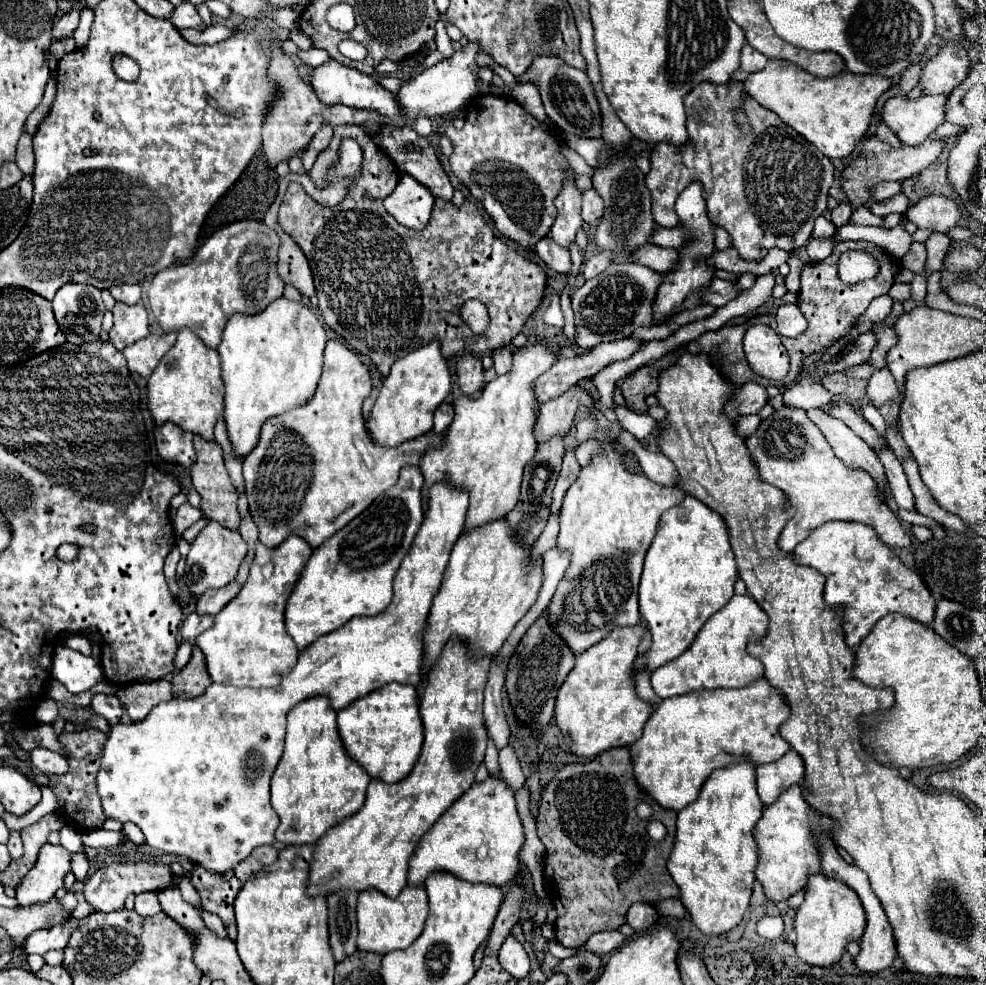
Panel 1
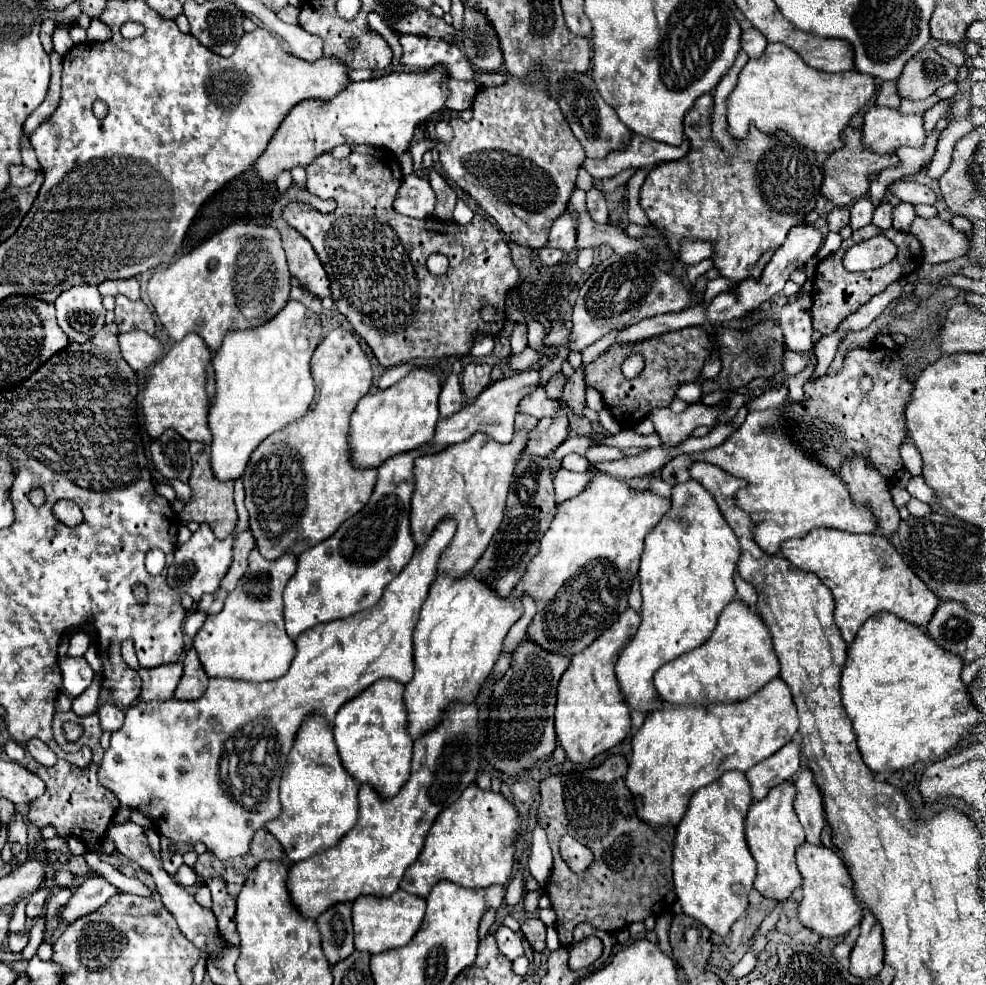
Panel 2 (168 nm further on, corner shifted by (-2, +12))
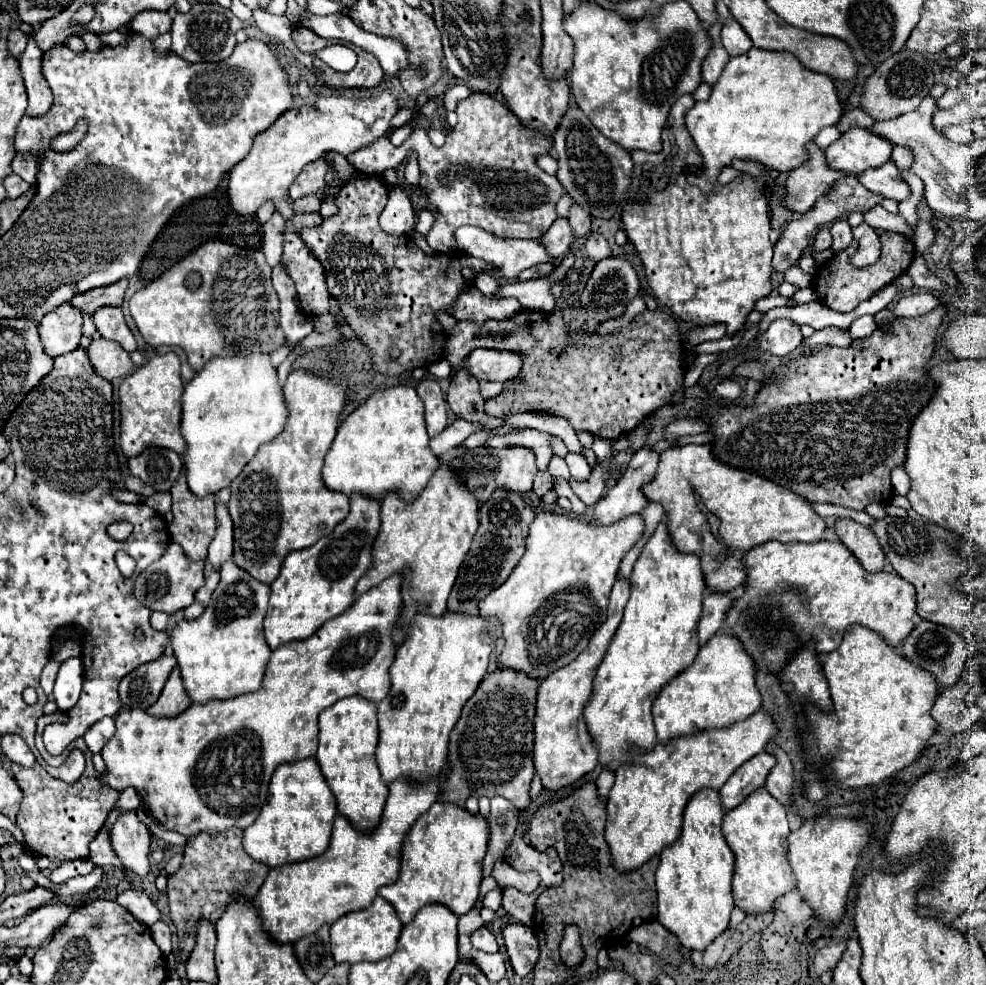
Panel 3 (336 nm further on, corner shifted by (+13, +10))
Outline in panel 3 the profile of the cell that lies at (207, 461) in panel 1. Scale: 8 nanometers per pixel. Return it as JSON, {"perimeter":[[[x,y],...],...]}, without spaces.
{"perimeter":[[[185,472],[173,482],[171,486],[171,496],[173,496],[173,522],[169,524],[169,536],[173,542],[177,542],[183,552],[187,554],[189,560],[205,560],[207,558],[207,548],[213,540],[215,534],[215,496],[209,494],[205,498],[197,498],[189,492],[189,486],[185,482]]]}

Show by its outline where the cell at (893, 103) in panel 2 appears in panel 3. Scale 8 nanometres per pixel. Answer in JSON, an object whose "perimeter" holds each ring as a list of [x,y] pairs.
{"perimeter":[[[853,108],[853,110],[843,112],[843,116],[841,116],[841,120],[839,120],[837,128],[839,128],[839,132],[841,132],[841,134],[845,134],[847,130],[851,130],[851,128],[855,128],[855,126],[859,126],[859,128],[871,128],[873,124],[875,124],[875,120],[873,120],[873,118],[869,118],[863,110]]]}

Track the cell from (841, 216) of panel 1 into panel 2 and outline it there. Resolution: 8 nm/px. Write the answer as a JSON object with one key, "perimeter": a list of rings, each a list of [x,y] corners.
{"perimeter":[[[846,206],[842,208],[834,208],[830,214],[828,214],[828,228],[832,232],[838,232],[842,226],[846,226],[850,222],[850,210]]]}

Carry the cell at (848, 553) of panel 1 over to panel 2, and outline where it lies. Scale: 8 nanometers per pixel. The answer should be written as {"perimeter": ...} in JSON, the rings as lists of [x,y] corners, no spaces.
{"perimeter":[[[816,528],[804,538],[784,542],[780,552],[800,570],[818,574],[830,588],[836,602],[836,624],[848,644],[854,640],[858,628],[880,610],[888,610],[916,626],[926,626],[938,607],[937,596],[928,590],[910,566],[904,564],[892,542],[880,534],[852,534],[836,528]]]}

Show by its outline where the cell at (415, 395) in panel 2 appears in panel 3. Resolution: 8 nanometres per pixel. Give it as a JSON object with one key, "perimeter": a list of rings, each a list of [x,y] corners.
{"perimeter":[[[393,386],[369,396],[365,404],[339,426],[325,456],[321,476],[329,490],[347,496],[361,494],[383,500],[387,492],[395,492],[405,502],[413,502],[439,466],[441,460],[429,448],[421,398],[411,386]]]}

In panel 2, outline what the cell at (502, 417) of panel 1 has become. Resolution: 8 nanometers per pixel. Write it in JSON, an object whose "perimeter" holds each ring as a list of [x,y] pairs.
{"perimeter":[[[528,430],[514,432],[512,442],[500,444],[484,432],[476,432],[462,444],[452,444],[436,454],[420,456],[414,462],[416,488],[412,494],[412,534],[416,544],[424,544],[434,526],[444,518],[456,518],[458,530],[454,540],[440,558],[440,572],[462,576],[474,568],[484,554],[492,534],[500,526],[506,510],[508,490],[514,480],[514,468],[528,442]]]}

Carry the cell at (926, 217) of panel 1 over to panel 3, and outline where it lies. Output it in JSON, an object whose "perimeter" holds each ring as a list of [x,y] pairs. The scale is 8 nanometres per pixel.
{"perimeter":[[[889,160],[889,162],[885,162],[885,164],[879,166],[879,168],[861,172],[861,174],[857,176],[857,180],[859,180],[865,188],[869,188],[871,192],[901,202],[901,200],[905,200],[905,198],[909,196],[909,184],[907,184],[899,174],[891,176],[891,166],[895,166],[895,164]]]}

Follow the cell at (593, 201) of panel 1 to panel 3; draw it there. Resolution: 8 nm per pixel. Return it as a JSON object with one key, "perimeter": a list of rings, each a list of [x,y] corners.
{"perimeter":[[[571,204],[571,208],[569,208],[569,224],[571,224],[571,228],[573,228],[577,238],[587,236],[591,232],[591,218],[589,218],[589,214],[585,214],[585,210],[581,210],[575,204]]]}

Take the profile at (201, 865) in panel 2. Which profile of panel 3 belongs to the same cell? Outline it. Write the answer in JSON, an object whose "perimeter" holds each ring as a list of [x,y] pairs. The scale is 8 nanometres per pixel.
{"perimeter":[[[229,828],[217,836],[197,834],[187,840],[185,858],[181,868],[169,876],[167,896],[169,896],[169,910],[171,920],[177,926],[179,936],[179,958],[187,962],[193,946],[195,946],[195,932],[201,918],[215,924],[227,906],[237,898],[255,898],[259,892],[269,868],[261,862],[255,862],[245,854],[241,846],[241,830]]]}

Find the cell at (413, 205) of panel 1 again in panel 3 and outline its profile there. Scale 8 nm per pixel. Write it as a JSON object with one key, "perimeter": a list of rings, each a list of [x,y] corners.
{"perimeter":[[[393,188],[389,192],[389,202],[379,218],[381,230],[393,236],[403,236],[411,234],[415,228],[415,210],[411,206],[411,200],[407,192],[401,188]]]}

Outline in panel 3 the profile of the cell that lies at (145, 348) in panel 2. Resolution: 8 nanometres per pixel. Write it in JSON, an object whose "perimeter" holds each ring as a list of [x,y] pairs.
{"perimeter":[[[91,340],[87,346],[87,356],[95,374],[109,382],[115,378],[125,378],[135,370],[131,356],[111,340]]]}

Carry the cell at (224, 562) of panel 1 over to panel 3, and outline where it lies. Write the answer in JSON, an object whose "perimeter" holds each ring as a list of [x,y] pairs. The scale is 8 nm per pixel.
{"perimeter":[[[175,542],[169,544],[169,548],[165,550],[165,554],[153,562],[151,566],[147,566],[133,584],[133,596],[151,612],[165,612],[165,614],[175,614],[183,608],[187,608],[189,604],[195,602],[195,592],[205,584],[203,580],[203,562],[193,562],[189,560],[183,552],[181,546],[177,546]]]}

